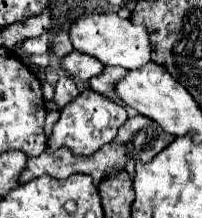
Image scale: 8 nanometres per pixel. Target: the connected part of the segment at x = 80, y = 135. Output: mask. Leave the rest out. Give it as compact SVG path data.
M87 89L75 101L71 101L71 105L65 105L61 109L61 117L53 125L53 133L47 141L47 147L51 147L53 151L67 147L67 149L71 149L73 155L91 157L95 151L99 151L103 145L107 145L115 139L117 129L125 121L127 121L127 113L125 113L123 105L117 105L117 103L109 101L107 97L91 93L91 89Z

